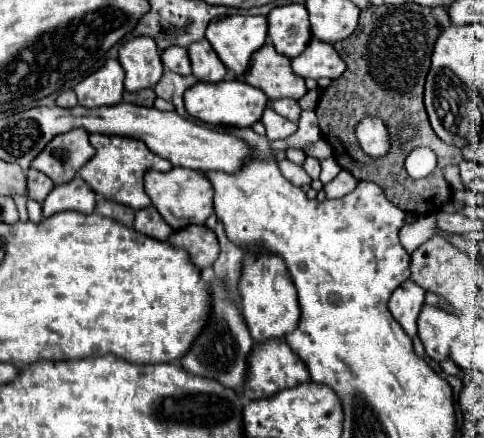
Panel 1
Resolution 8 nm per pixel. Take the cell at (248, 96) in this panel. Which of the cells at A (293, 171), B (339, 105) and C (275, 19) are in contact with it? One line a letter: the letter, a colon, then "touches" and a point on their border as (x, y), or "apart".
A: apart
B: apart
C: apart

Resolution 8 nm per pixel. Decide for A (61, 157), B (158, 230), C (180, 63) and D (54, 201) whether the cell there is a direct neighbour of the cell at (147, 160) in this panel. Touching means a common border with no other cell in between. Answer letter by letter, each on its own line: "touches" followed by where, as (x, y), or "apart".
A: touches (91, 157)
B: touches (142, 208)
C: apart
D: touches (88, 185)

